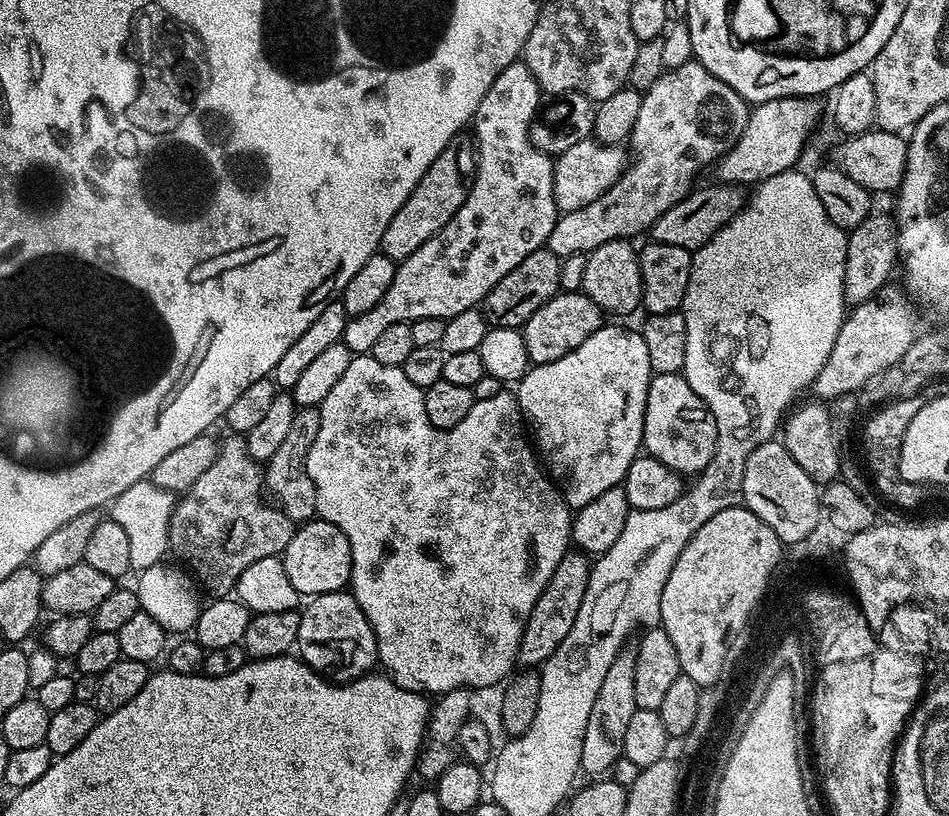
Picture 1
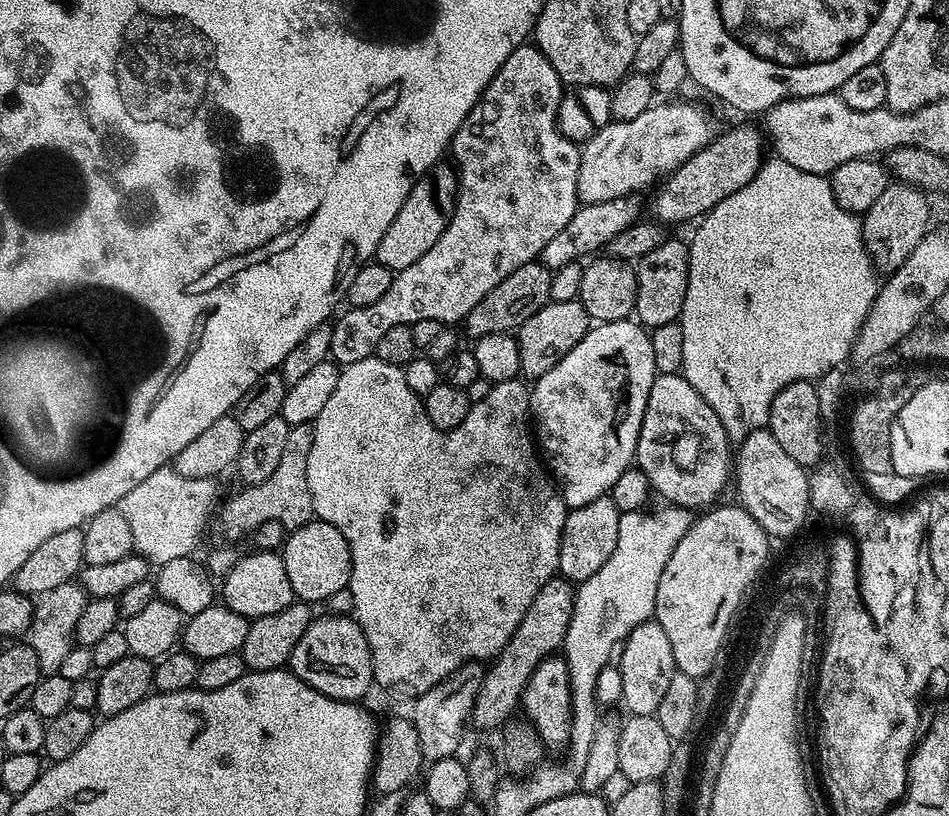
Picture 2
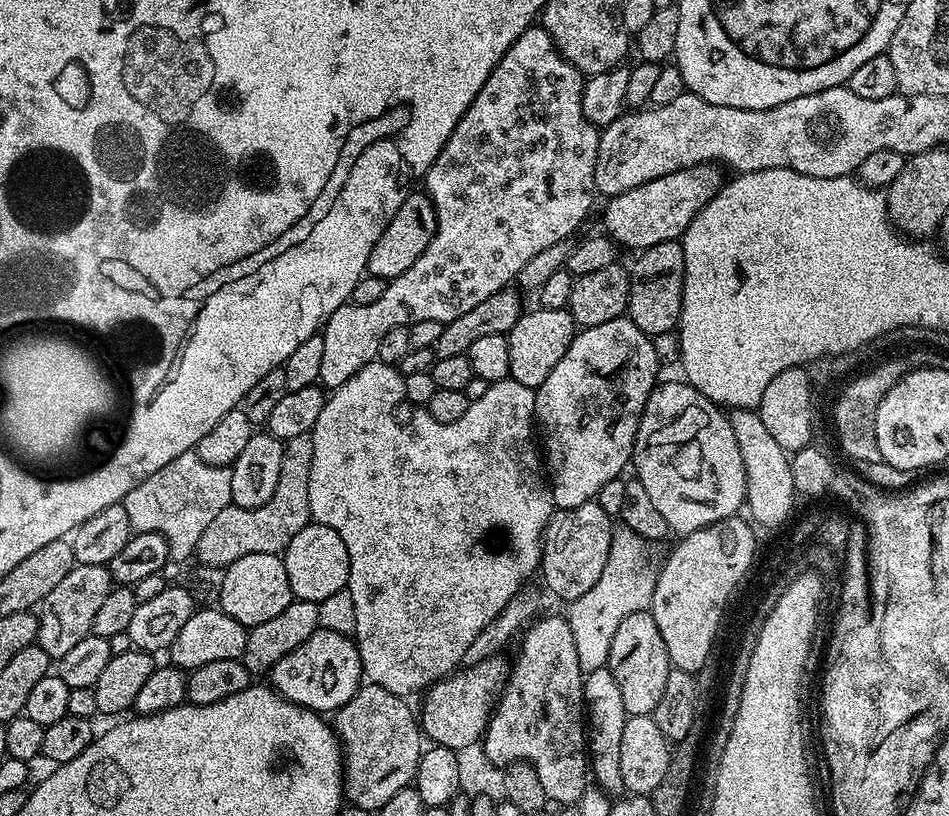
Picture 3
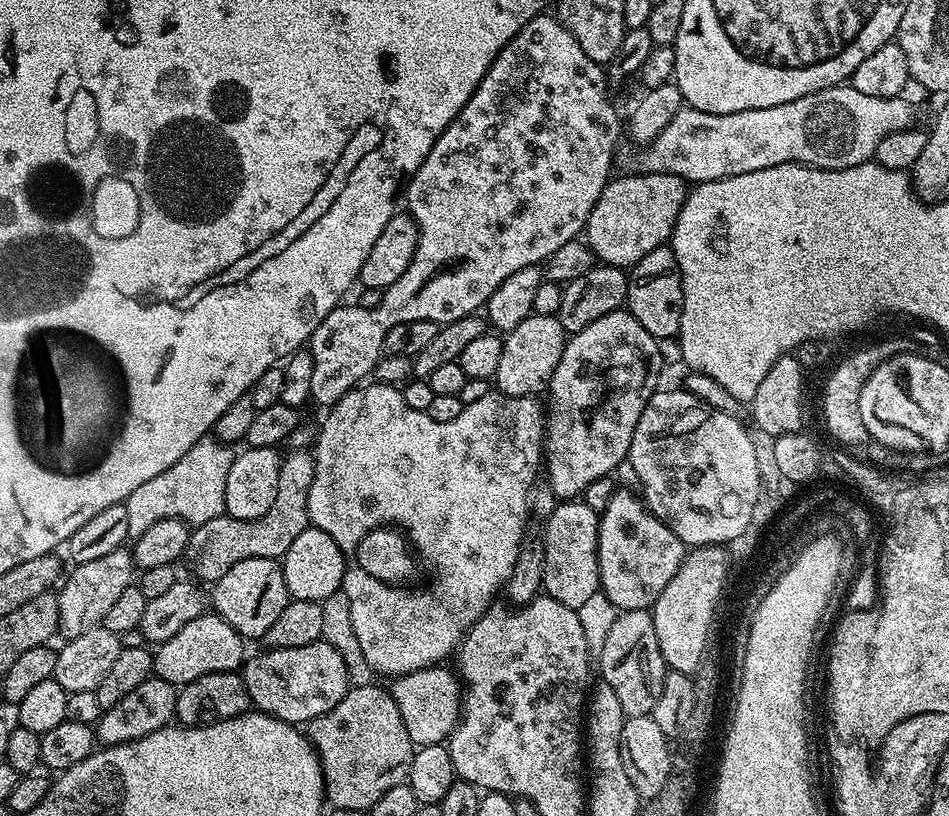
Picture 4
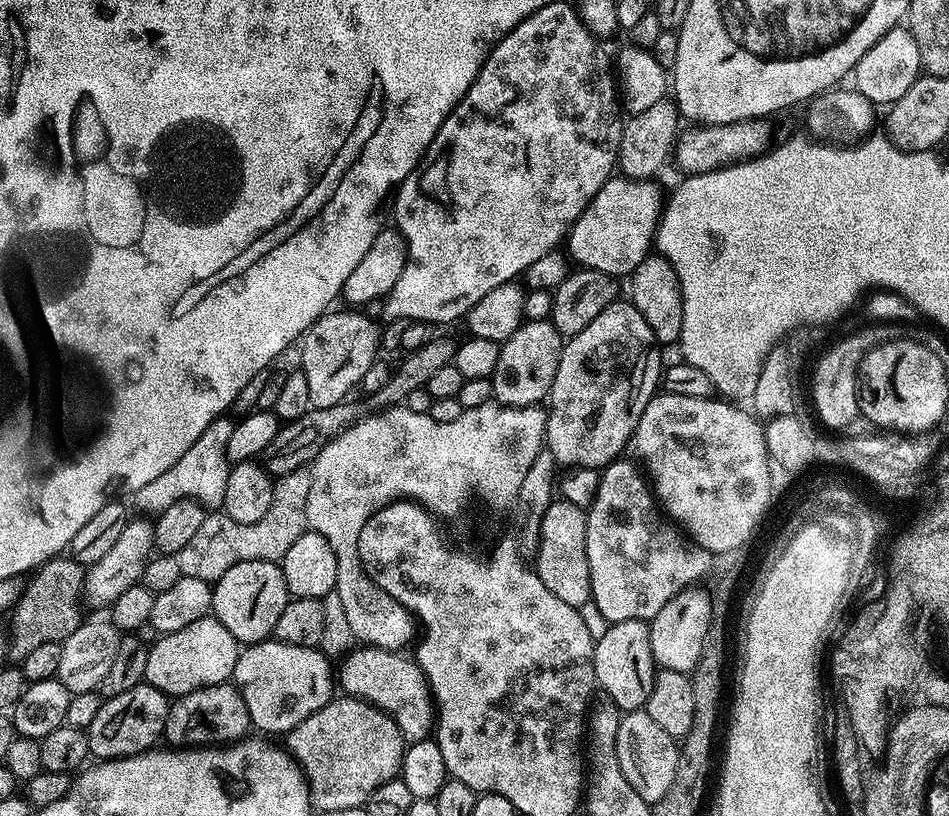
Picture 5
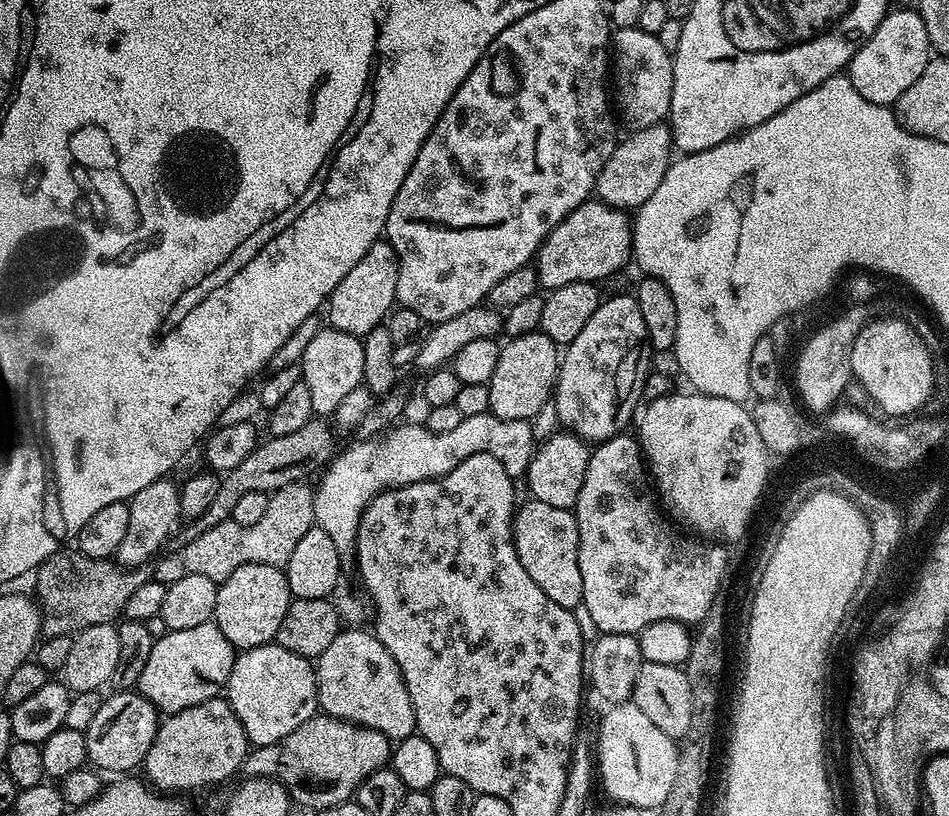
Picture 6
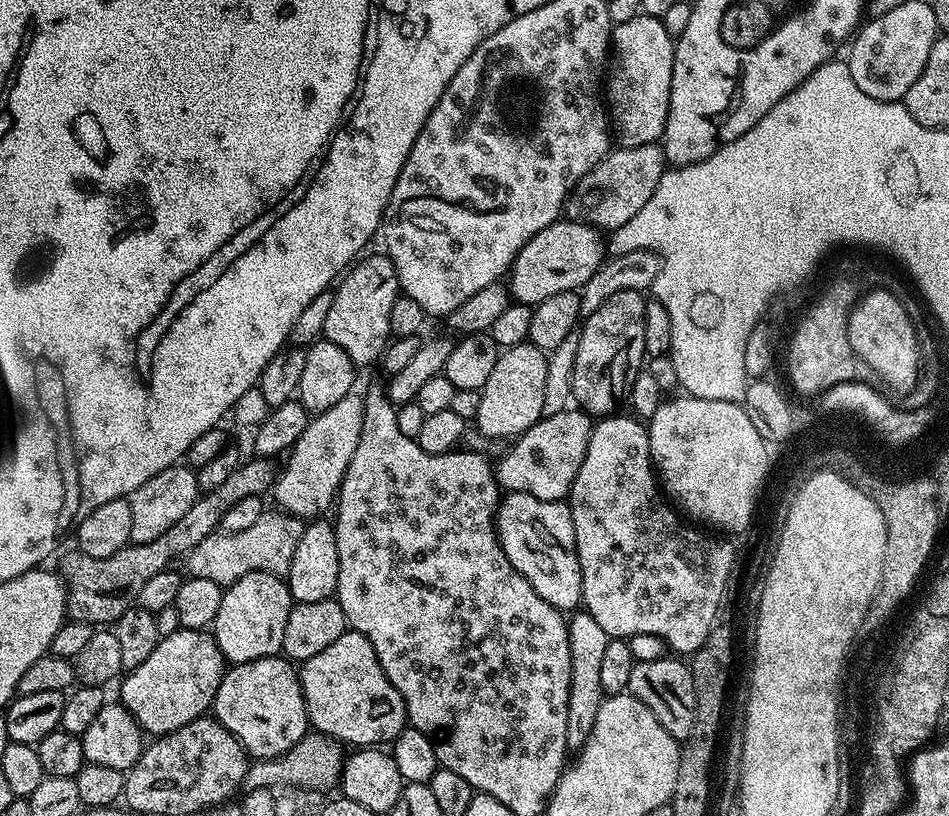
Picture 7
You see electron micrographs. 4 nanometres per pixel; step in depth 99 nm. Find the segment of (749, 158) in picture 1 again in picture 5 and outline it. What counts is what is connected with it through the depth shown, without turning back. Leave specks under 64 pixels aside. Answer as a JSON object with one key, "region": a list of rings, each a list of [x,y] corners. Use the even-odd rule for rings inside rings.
{"region":[[[622,174],[608,179],[568,232],[567,255],[575,263],[577,260],[580,268],[589,268],[613,278],[631,277],[635,268],[653,251],[656,230],[660,227],[666,196],[660,193],[656,183],[655,179],[629,180]]]}

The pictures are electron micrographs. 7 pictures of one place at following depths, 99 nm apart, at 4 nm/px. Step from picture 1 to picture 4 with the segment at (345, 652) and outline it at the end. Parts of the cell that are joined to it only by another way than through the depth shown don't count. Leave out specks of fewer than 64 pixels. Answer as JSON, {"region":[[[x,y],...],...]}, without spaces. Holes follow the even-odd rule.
{"region":[[[321,638],[310,646],[270,648],[260,650],[257,656],[249,655],[242,665],[242,675],[251,707],[297,726],[307,725],[334,709],[350,689],[350,681],[343,654],[326,641]]]}

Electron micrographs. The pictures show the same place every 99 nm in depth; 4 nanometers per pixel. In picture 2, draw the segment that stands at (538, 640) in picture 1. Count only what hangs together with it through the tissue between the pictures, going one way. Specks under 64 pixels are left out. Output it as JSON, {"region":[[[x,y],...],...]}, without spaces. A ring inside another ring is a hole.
{"region":[[[563,578],[547,580],[538,594],[534,594],[534,602],[530,602],[530,610],[526,610],[518,630],[514,630],[510,642],[506,642],[495,660],[487,665],[480,692],[473,704],[472,724],[476,723],[480,728],[499,729],[508,723],[515,713],[512,711],[521,707],[524,688],[530,682],[534,670],[541,662],[563,649],[575,601],[573,585]]]}

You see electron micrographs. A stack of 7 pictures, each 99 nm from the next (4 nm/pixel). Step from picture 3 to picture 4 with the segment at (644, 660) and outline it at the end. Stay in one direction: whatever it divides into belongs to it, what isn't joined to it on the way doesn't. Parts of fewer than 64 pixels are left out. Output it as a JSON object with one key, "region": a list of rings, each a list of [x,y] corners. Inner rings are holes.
{"region":[[[639,608],[629,612],[620,612],[614,626],[610,626],[610,631],[606,634],[606,642],[602,642],[598,660],[600,660],[599,679],[608,683],[614,690],[624,715],[626,717],[650,716],[654,706],[658,706],[658,697],[662,694],[662,682],[666,671],[662,658],[662,646],[658,646],[658,634],[654,634],[654,618],[651,611],[647,608]]]}

